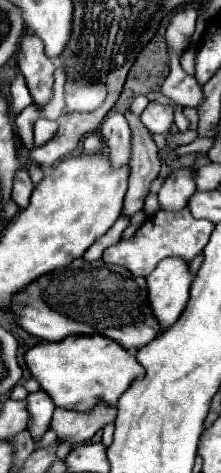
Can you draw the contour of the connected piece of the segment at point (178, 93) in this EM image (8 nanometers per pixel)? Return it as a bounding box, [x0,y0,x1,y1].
[159,52,201,106]

